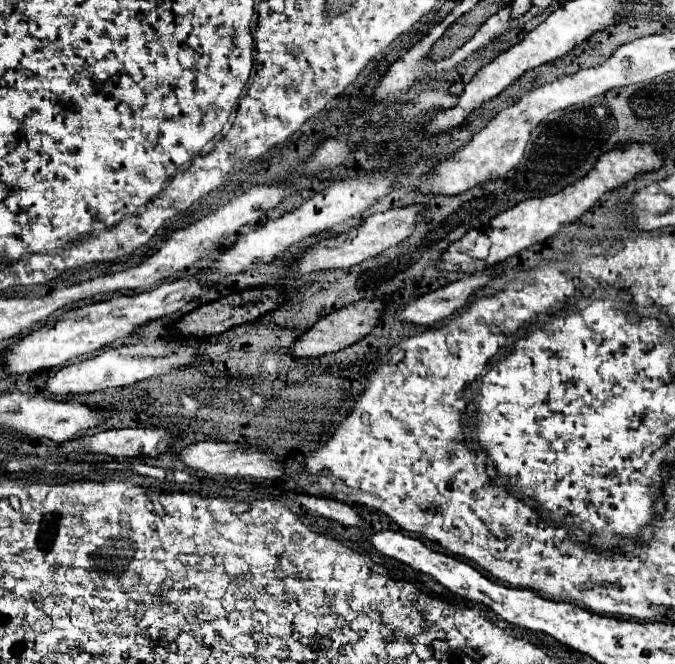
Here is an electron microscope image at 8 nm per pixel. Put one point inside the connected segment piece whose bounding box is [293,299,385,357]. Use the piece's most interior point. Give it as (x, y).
(347, 325)

